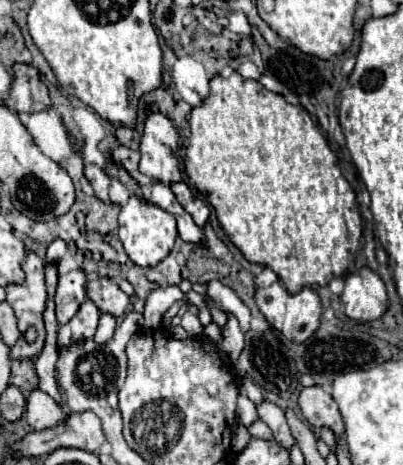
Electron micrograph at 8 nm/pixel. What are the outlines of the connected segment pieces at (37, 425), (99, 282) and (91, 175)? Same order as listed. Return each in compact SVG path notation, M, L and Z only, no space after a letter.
M35 389L35 391L31 391L31 395L27 399L25 417L27 417L27 423L35 431L41 431L41 429L47 429L47 427L57 425L57 421L61 421L65 417L65 413L55 403L53 397L49 397L47 393Z
M95 277L87 283L87 297L95 303L101 313L121 317L129 305L129 297L119 289L117 283L107 277Z
M85 165L83 169L83 175L89 179L91 187L95 189L95 195L99 199L103 199L105 203L109 203L109 197L107 197L107 189L109 189L109 177L103 169L95 167L95 165Z

